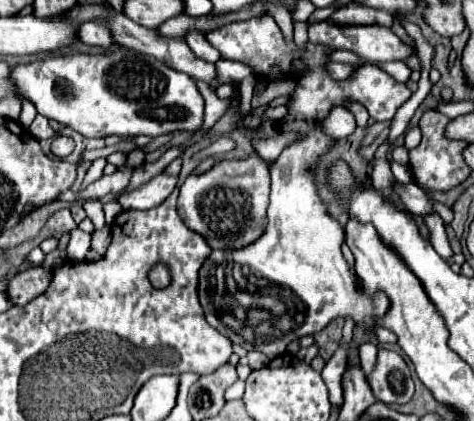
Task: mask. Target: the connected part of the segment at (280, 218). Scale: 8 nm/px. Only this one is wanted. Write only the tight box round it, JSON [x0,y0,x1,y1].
[198,16,411,338]

